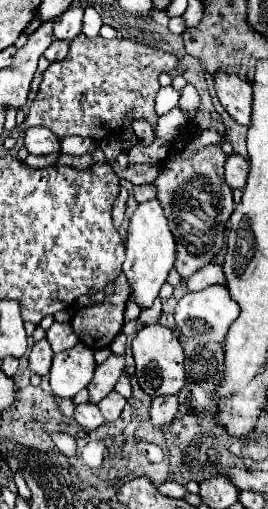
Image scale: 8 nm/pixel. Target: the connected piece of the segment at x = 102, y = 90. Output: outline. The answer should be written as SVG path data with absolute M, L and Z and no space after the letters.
M80 33L70 43L66 59L50 63L44 71L44 79L36 99L30 105L26 127L48 127L58 137L98 137L110 135L134 135L134 121L148 121L154 129L158 113L154 99L160 89L160 73L173 74L178 67L178 57L144 45L134 39L104 39L86 37Z

